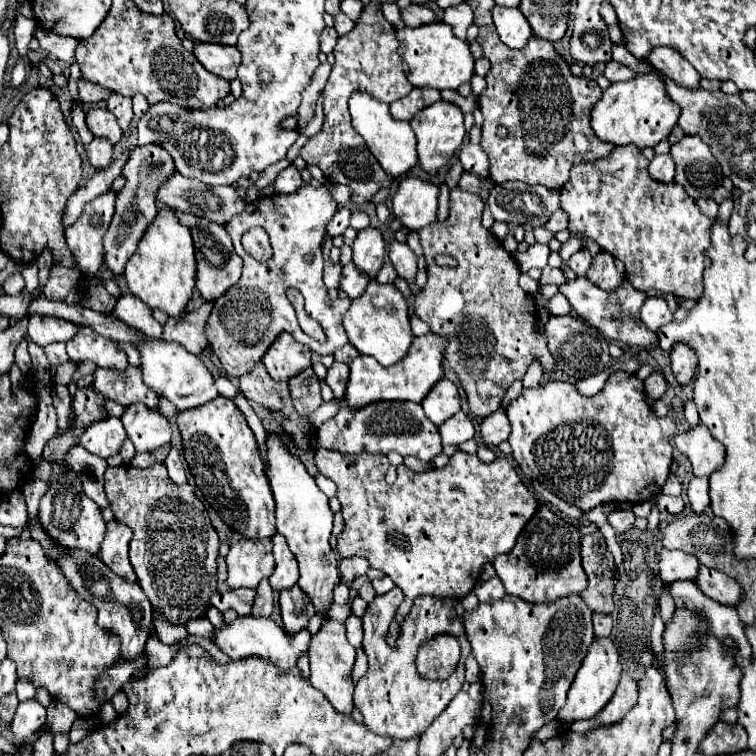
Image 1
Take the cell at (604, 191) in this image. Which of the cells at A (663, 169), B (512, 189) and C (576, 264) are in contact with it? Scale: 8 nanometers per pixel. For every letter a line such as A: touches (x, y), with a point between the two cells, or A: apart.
A: touches (653, 177)
B: touches (558, 200)
C: touches (573, 253)

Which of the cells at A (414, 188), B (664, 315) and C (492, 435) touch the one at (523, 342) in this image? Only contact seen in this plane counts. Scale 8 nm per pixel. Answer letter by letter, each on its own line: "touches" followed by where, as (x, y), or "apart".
A: touches (427, 225)
B: apart
C: touches (491, 413)

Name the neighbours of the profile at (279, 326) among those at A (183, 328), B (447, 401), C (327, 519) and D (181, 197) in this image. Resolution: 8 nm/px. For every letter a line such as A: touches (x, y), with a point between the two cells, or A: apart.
A: touches (206, 324)
B: apart
C: apart
D: touches (237, 214)

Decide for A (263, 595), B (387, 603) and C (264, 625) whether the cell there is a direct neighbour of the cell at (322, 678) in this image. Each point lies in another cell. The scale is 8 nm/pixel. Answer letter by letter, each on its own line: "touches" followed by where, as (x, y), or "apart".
A: apart
B: touches (353, 695)
C: touches (309, 644)

